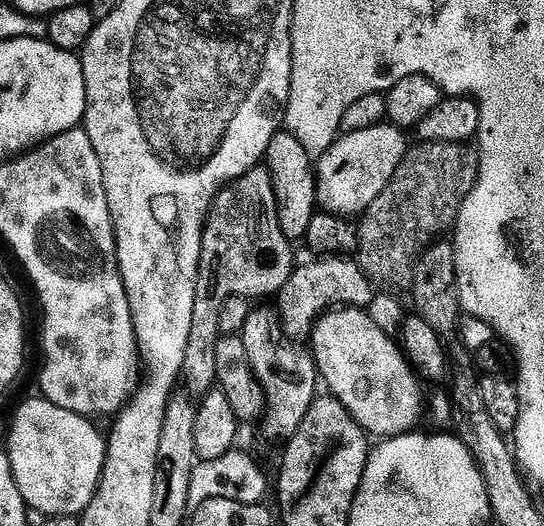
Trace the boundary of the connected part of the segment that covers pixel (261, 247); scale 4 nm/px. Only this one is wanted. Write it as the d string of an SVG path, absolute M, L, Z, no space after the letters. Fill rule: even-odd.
M264 165L253 167L241 179L229 183L212 201L208 218L204 220L194 317L182 372L182 383L188 386L189 396L203 397L214 387L213 352L218 338L218 309L222 309L222 301L226 301L226 297L256 301L259 295L279 296L293 273L293 244L284 236L275 217L272 176ZM196 363L204 363L204 371L196 371Z

